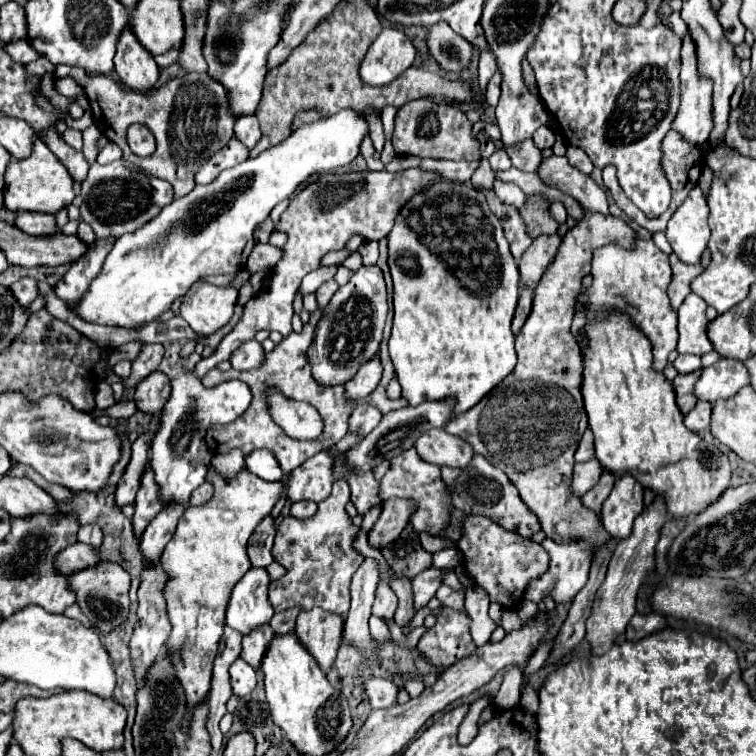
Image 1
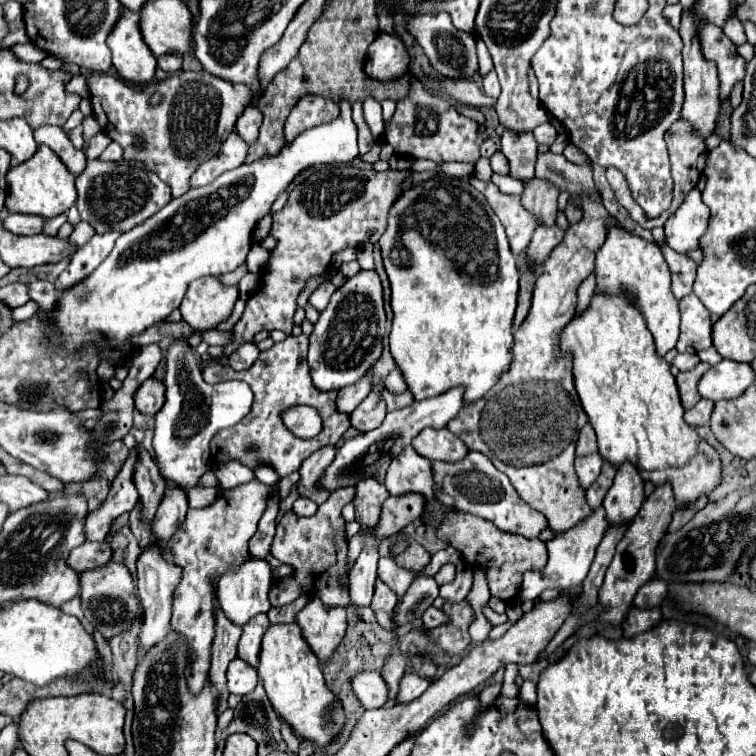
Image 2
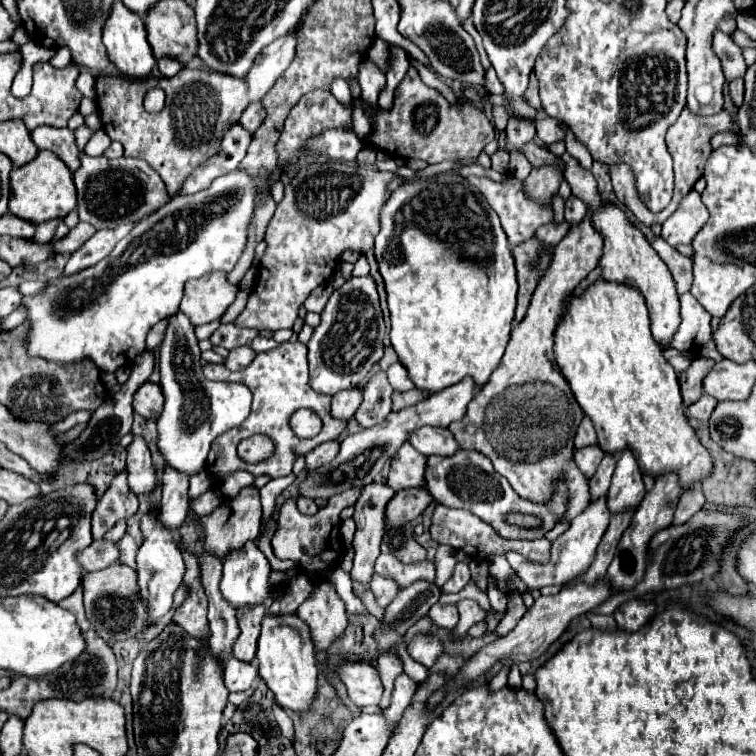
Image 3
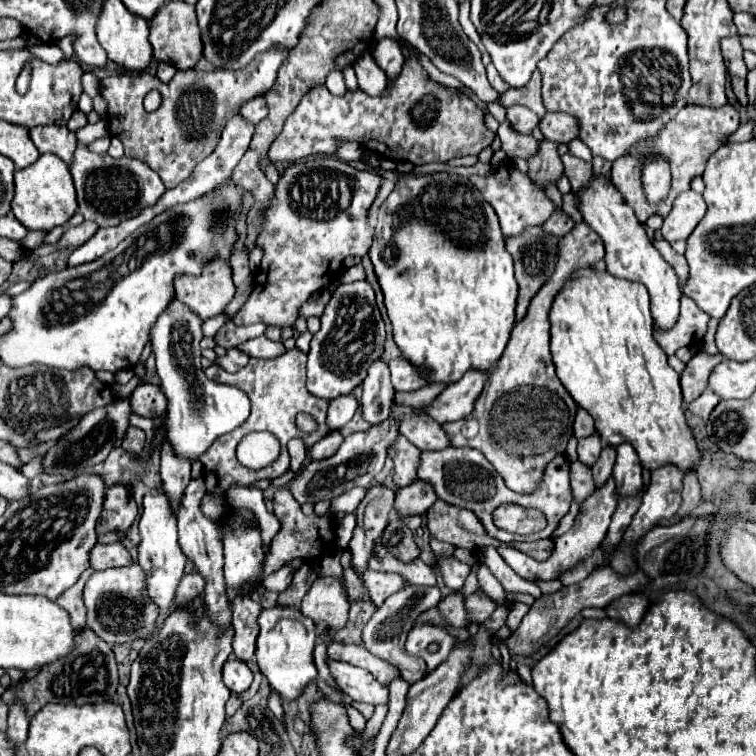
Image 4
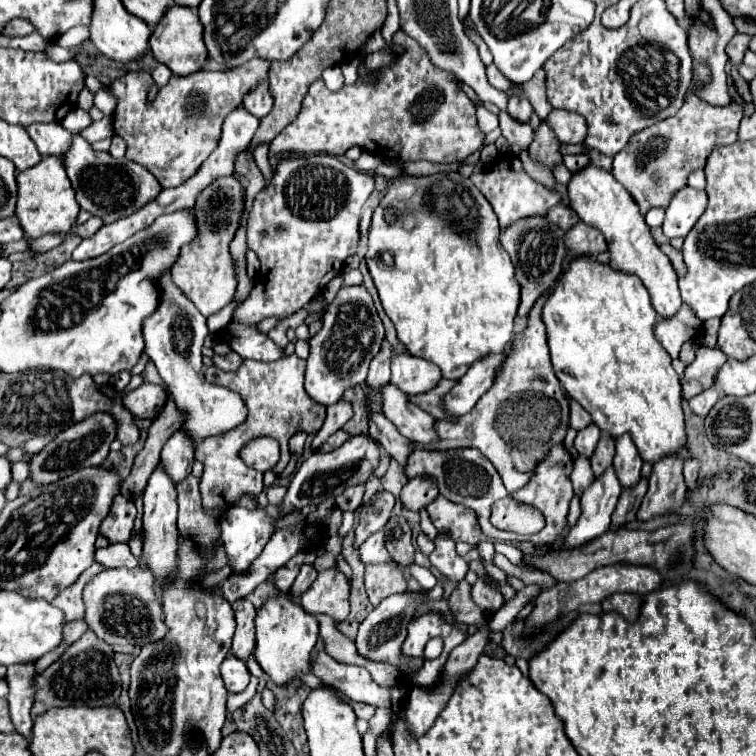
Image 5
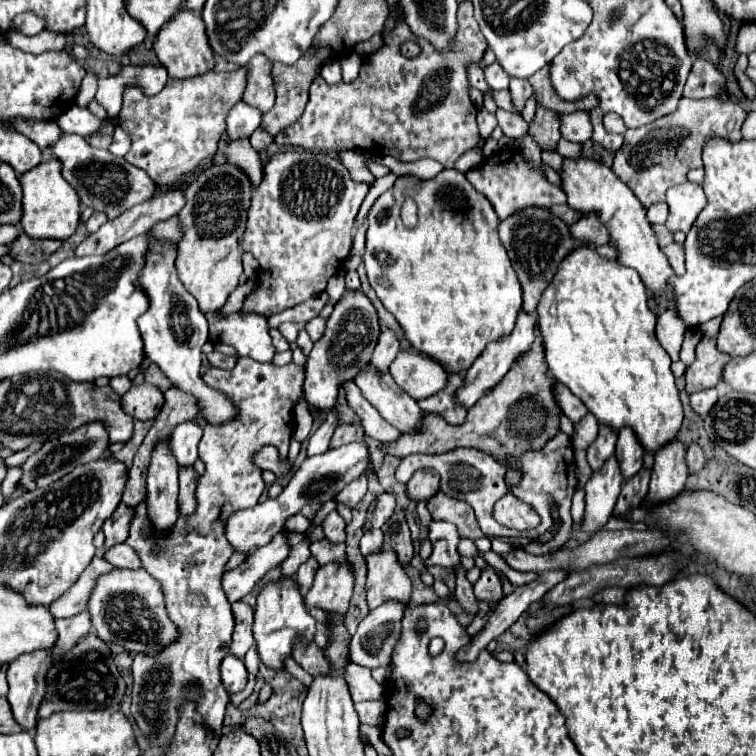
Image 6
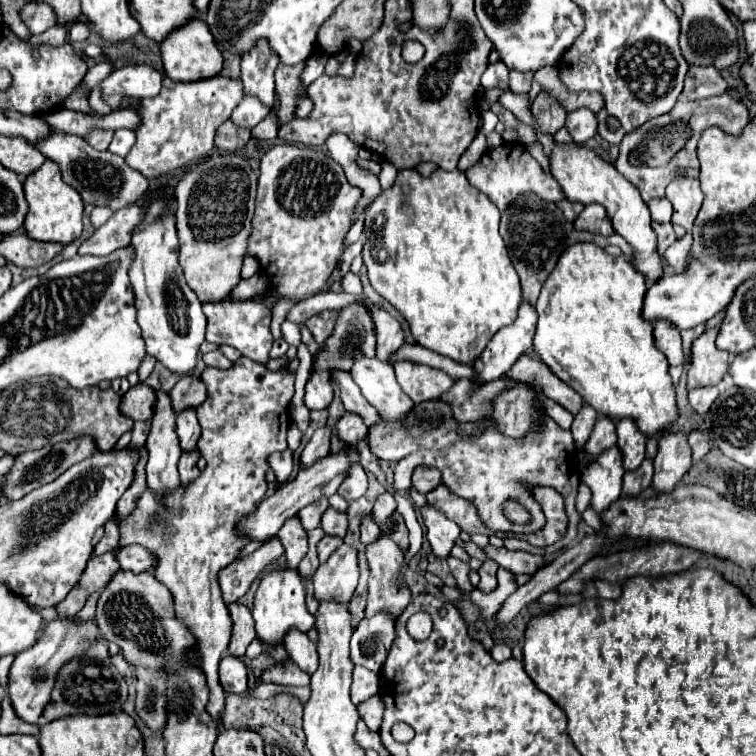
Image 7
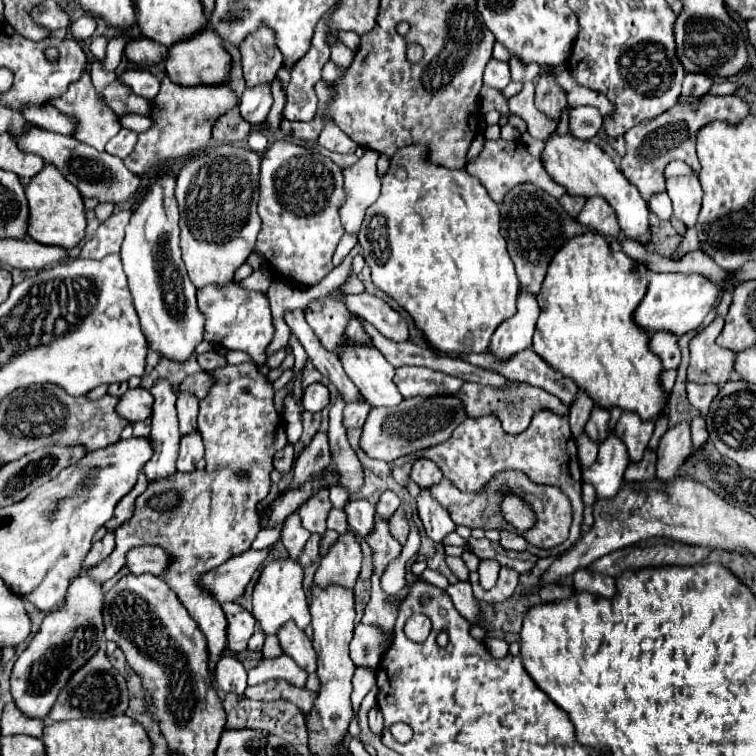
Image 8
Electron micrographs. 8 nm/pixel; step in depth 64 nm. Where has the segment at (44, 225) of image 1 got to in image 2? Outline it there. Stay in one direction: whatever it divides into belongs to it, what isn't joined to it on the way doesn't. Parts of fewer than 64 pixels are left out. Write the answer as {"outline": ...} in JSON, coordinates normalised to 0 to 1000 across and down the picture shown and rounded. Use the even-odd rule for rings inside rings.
{"outline":[[[11,283],[3,291],[3,296],[16,310],[24,310],[24,312],[45,312],[45,310],[56,310],[58,288],[40,286],[40,283]]]}

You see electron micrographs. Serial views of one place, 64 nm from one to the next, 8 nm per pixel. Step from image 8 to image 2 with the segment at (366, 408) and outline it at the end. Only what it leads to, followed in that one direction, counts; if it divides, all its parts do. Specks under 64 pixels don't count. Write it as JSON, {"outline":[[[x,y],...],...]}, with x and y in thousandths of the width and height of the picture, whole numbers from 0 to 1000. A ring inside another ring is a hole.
{"outline":[[[444,590],[421,593],[421,598],[410,601],[410,603],[399,611],[399,616],[397,616],[397,638],[394,638],[397,653],[405,656],[405,659],[410,659],[410,661],[415,661],[418,667],[431,664],[431,659],[437,656],[437,653],[431,653],[431,648],[423,648],[421,643],[415,646],[415,640],[421,640],[421,632],[426,630],[431,614],[437,614],[437,611],[442,608],[444,595],[447,595]]]}

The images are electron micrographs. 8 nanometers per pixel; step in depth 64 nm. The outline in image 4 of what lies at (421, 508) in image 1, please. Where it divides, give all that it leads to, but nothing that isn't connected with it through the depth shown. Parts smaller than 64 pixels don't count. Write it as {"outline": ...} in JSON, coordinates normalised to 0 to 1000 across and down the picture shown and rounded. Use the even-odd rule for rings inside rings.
{"outline":[[[526,574],[526,582],[521,585],[521,593],[516,593],[513,603],[521,608],[524,643],[529,643],[529,646],[540,643],[553,632],[550,619],[553,619],[556,595],[548,593],[548,587],[542,587],[537,579],[532,579],[532,574]]]}

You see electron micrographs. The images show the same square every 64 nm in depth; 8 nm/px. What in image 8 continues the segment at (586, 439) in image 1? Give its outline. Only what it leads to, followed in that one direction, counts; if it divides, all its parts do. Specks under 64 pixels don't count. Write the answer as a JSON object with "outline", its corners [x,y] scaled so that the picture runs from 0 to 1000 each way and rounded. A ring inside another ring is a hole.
{"outline":[[[556,450],[556,455],[558,458],[566,458],[574,468],[579,468],[579,471],[595,471],[595,474],[611,474],[611,476],[616,476],[616,479],[622,479],[624,484],[635,484],[635,487],[643,487],[643,489],[651,489],[651,492],[659,492],[659,495],[664,495],[664,497],[669,497],[672,503],[680,503],[680,505],[693,505],[693,508],[701,508],[701,511],[712,511],[712,513],[717,513],[717,516],[722,516],[722,519],[728,519],[728,521],[733,521],[733,524],[738,524],[749,537],[754,537],[757,532],[759,532],[759,526],[762,526],[762,519],[765,519],[765,511],[754,503],[754,500],[749,500],[749,497],[743,497],[738,489],[733,489],[733,487],[728,487],[728,481],[722,481],[722,476],[717,476],[717,471],[712,471],[704,460],[696,460],[696,466],[685,466],[685,471],[675,471],[675,476],[669,476],[669,481],[659,481],[659,476],[653,476],[653,471],[648,471],[648,463],[643,463],[643,466],[638,466],[638,468],[616,468],[616,471],[606,471],[606,468],[593,468],[593,466],[582,466],[579,460],[574,460],[569,452],[563,452],[563,450]]]}

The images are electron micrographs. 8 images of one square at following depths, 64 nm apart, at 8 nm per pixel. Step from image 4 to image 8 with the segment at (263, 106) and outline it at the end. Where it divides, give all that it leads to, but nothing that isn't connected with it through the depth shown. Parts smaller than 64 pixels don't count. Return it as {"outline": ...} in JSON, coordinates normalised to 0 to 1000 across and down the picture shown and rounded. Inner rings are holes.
{"outline":[[[344,32],[331,48],[325,48],[317,58],[317,71],[325,114],[360,108],[376,79],[373,69],[368,69],[365,48],[352,32]]]}

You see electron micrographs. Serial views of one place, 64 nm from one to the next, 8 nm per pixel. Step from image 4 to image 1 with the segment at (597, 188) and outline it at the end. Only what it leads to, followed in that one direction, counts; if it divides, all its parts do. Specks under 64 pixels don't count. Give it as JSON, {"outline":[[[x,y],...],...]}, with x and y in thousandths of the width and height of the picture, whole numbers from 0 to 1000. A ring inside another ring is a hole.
{"outline":[[[841,317],[844,325],[823,328],[817,320],[807,320],[791,331],[786,331],[783,344],[783,365],[786,373],[778,384],[770,384],[765,392],[765,407],[772,397],[780,399],[780,415],[802,413],[802,410],[825,410],[836,418],[839,429],[849,434],[849,439],[860,447],[865,460],[865,487],[878,489],[884,468],[894,460],[897,452],[897,415],[886,405],[884,376],[886,376],[886,347],[884,336],[878,336],[862,317]]]}

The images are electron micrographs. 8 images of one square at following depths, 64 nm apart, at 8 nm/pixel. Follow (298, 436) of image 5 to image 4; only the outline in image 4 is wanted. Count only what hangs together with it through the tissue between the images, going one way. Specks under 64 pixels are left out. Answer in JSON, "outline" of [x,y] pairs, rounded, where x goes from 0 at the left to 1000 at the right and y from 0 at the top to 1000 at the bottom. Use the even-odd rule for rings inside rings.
{"outline":[[[386,579],[381,585],[381,598],[384,598],[384,619],[393,626],[402,614],[402,606],[405,606],[405,590],[402,590],[402,582],[399,579]]]}

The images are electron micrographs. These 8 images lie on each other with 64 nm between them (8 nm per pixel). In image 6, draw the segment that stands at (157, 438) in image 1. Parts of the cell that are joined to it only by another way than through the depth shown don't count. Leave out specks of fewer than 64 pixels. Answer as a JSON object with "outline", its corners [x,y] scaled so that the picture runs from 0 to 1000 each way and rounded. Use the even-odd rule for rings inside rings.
{"outline":[[[204,312],[196,315],[196,333],[193,333],[193,347],[188,352],[188,357],[183,360],[183,376],[188,381],[188,386],[193,386],[198,405],[196,410],[183,421],[183,434],[188,439],[188,450],[190,450],[190,468],[193,474],[198,474],[204,481],[212,484],[212,489],[230,505],[230,511],[235,511],[243,519],[251,519],[262,526],[262,537],[267,550],[275,558],[283,561],[294,561],[299,556],[307,556],[312,550],[310,534],[294,521],[286,519],[280,513],[275,513],[267,500],[265,500],[265,479],[267,479],[267,458],[275,452],[275,423],[267,415],[267,410],[262,407],[262,399],[257,397],[257,392],[251,392],[251,386],[246,386],[246,381],[238,376],[235,370],[235,360],[230,354],[230,344],[233,344],[233,323],[225,317],[209,317]]]}

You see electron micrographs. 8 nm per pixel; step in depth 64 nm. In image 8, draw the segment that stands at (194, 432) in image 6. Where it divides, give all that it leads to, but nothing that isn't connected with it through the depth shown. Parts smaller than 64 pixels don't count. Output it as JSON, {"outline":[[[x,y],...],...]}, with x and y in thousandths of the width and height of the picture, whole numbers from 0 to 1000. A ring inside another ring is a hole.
{"outline":[[[235,519],[233,540],[235,540],[235,556],[238,556],[238,571],[249,574],[259,563],[259,550],[262,550],[262,534],[265,529],[251,521],[251,519]]]}

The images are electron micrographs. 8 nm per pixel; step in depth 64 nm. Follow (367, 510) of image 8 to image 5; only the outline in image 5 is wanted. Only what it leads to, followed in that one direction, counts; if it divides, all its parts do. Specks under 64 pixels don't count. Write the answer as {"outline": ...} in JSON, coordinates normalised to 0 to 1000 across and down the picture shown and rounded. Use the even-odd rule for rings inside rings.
{"outline":[[[497,704],[495,709],[487,709],[487,712],[479,717],[476,735],[479,735],[479,743],[481,743],[481,746],[513,743],[513,741],[516,741],[516,733],[511,730],[511,722],[508,722],[508,704]]]}

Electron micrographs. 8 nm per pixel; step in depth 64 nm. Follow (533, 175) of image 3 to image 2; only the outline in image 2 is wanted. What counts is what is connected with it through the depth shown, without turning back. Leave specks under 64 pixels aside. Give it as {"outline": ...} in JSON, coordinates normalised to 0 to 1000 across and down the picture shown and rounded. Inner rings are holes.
{"outline":[[[701,235],[693,243],[693,257],[690,257],[690,270],[712,286],[712,291],[720,299],[733,299],[735,296],[735,265],[738,265],[738,246],[720,235]]]}

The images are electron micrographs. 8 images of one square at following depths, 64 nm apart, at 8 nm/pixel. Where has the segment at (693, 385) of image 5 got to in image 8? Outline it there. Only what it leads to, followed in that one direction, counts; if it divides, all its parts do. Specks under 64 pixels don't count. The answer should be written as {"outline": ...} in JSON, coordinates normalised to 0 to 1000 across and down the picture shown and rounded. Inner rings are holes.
{"outline":[[[950,418],[913,450],[913,484],[910,503],[923,508],[960,508],[971,489],[971,466],[947,455],[958,434],[958,421]]]}

